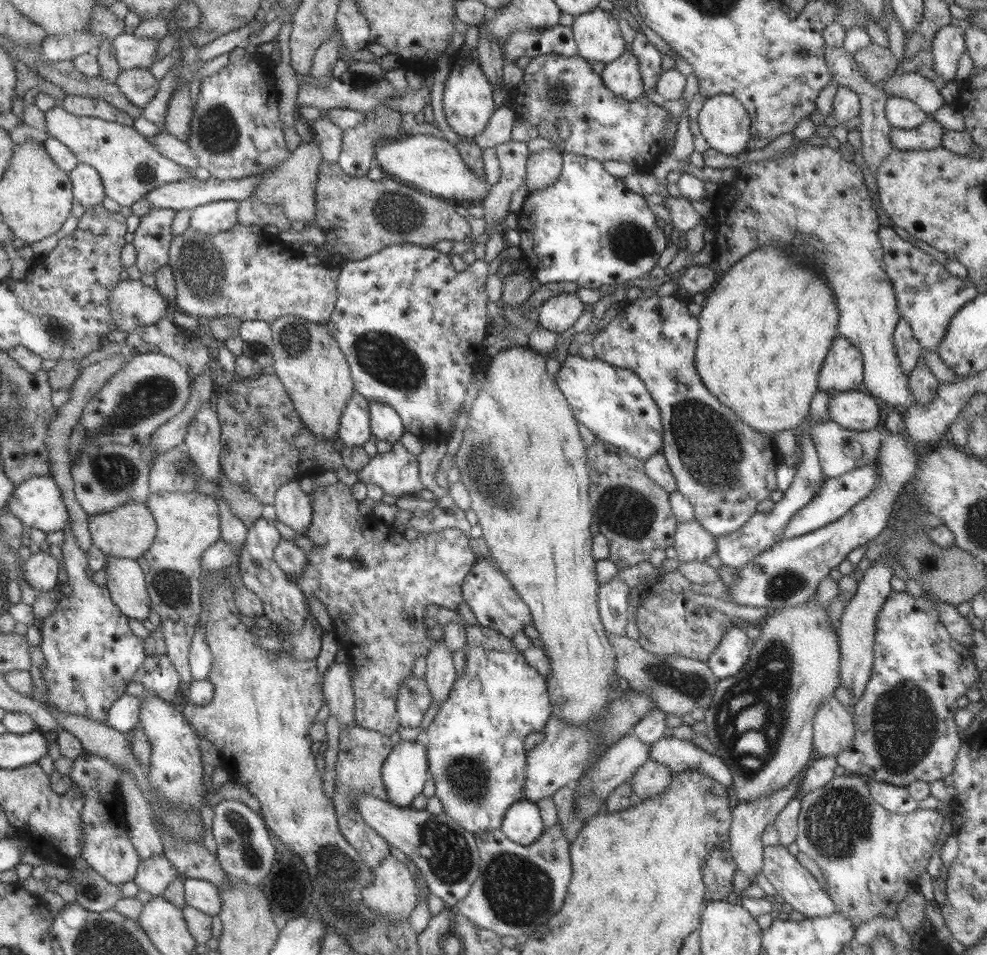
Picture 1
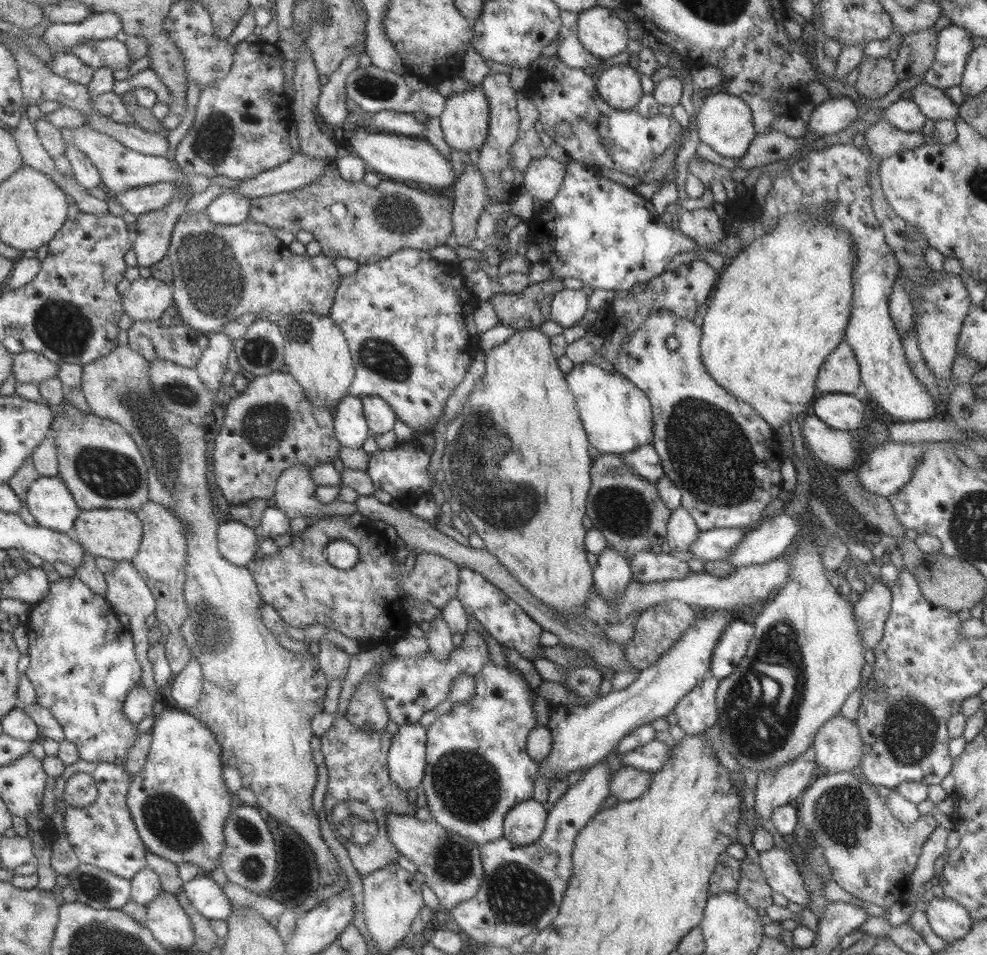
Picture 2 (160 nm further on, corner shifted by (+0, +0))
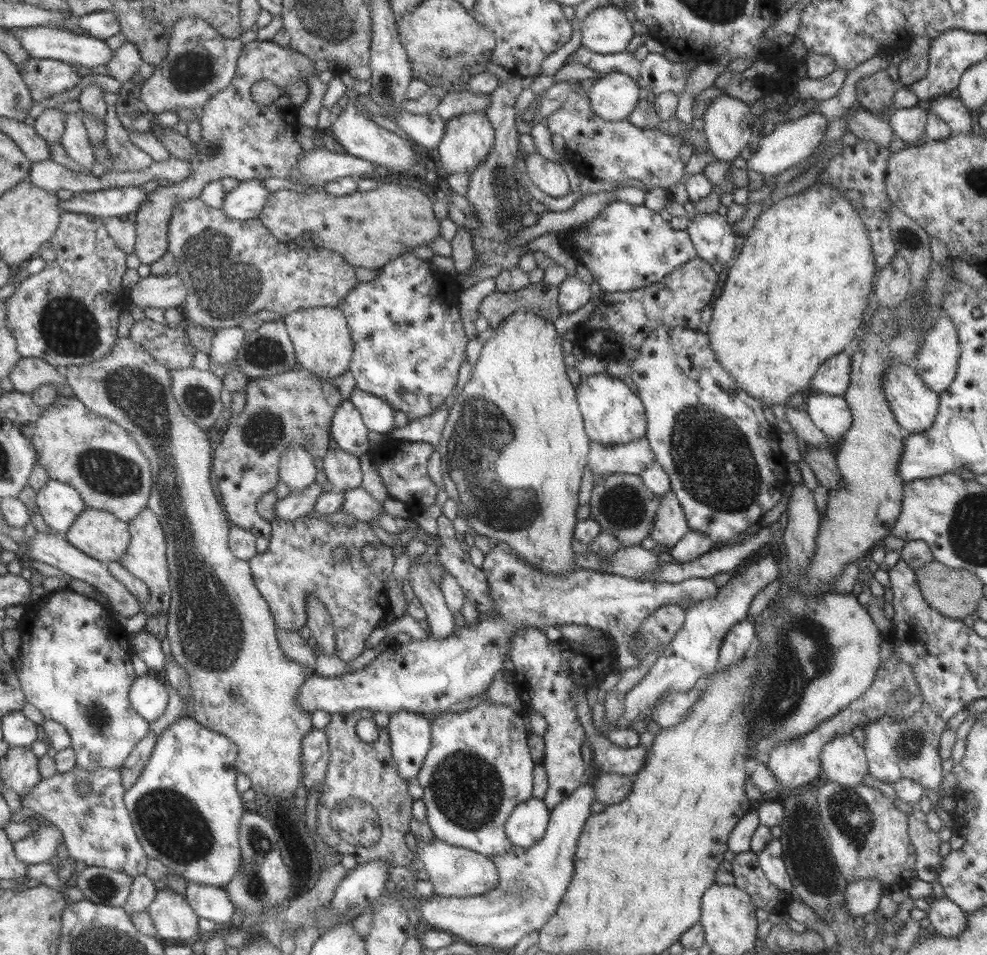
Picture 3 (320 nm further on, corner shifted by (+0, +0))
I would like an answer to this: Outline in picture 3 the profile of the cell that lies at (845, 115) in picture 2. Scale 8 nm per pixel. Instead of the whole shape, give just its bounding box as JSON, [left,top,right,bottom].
[745,113,827,178]

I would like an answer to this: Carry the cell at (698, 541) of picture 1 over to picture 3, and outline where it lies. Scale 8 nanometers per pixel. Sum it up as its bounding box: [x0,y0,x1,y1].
[649,491,689,548]

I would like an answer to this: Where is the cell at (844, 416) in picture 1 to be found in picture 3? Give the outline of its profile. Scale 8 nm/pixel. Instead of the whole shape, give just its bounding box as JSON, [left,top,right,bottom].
[804,394,851,446]

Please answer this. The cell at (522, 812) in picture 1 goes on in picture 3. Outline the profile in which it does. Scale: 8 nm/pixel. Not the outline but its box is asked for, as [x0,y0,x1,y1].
[504,798,549,848]

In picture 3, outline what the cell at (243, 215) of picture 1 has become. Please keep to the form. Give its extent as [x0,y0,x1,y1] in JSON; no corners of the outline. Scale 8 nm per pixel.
[258,184,439,270]

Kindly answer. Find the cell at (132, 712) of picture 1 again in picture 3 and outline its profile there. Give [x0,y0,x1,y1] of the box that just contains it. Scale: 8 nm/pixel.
[128,672,170,723]

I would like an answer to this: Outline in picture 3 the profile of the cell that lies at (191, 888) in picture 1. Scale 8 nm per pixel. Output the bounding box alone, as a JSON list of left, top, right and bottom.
[184,883,236,924]

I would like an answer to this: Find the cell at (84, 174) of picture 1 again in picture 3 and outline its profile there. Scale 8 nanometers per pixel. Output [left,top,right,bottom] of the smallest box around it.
[59,113,96,172]

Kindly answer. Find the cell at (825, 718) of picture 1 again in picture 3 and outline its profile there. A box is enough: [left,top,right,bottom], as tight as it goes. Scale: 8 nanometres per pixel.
[819,734,868,787]

